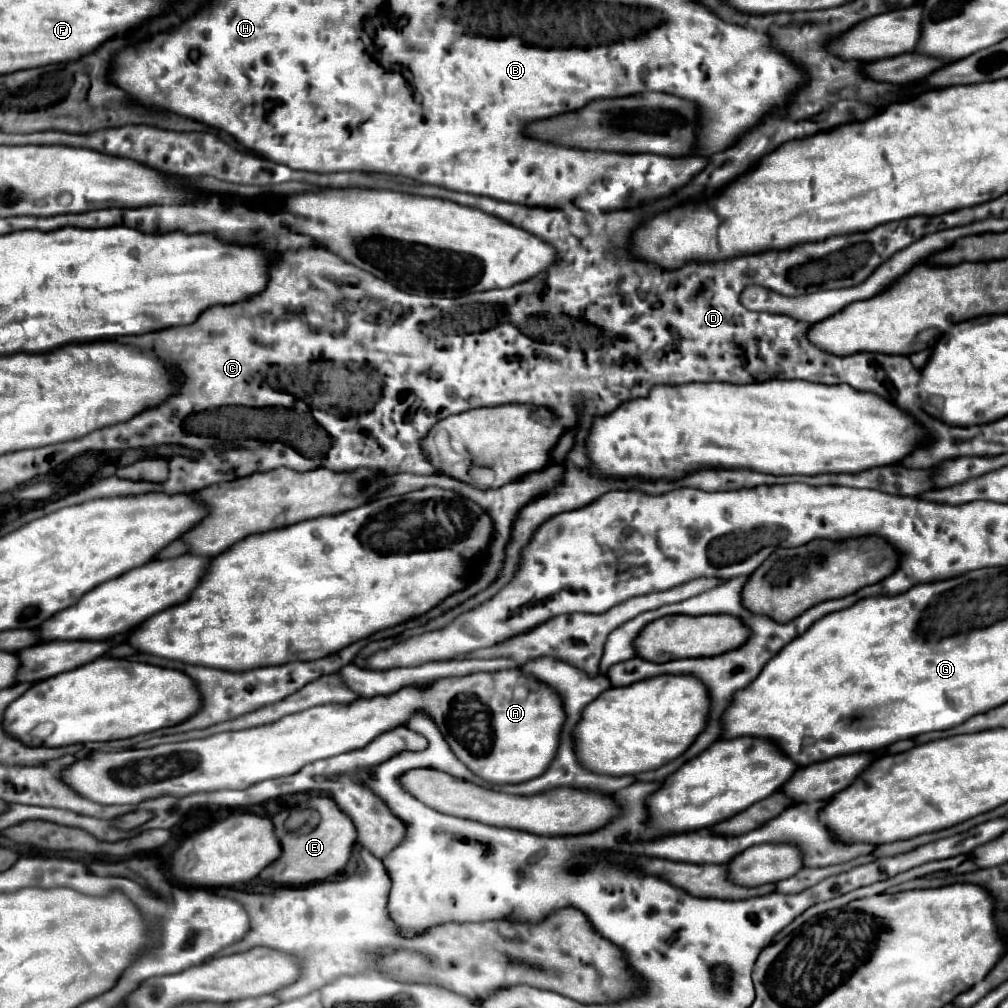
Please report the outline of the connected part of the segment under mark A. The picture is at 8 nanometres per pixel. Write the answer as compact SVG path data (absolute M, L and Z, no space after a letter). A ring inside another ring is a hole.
M512 668L500 672L476 672L468 676L440 678L428 686L406 686L388 696L374 698L358 698L354 704L324 704L314 706L298 714L284 716L282 720L258 728L238 730L238 732L222 732L202 740L178 742L178 744L160 744L148 750L122 750L122 752L92 752L82 760L70 764L62 774L62 782L80 794L86 800L98 804L140 804L142 800L172 794L172 796L188 796L194 792L210 792L210 790L244 790L252 784L258 784L268 778L288 776L298 772L302 766L332 758L356 748L364 748L376 736L394 730L406 724L416 712L426 714L432 722L436 722L444 740L450 744L452 752L458 756L468 770L478 774L482 780L490 784L518 784L532 778L542 776L548 770L550 762L556 756L560 744L560 732L566 722L566 710L562 698L548 684L540 682L532 674Z

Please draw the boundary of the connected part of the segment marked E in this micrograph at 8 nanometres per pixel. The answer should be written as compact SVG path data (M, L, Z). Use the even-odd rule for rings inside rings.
M314 796L310 810L294 810L286 808L278 812L274 818L276 834L282 842L282 856L262 870L262 880L272 880L286 886L304 886L310 882L326 880L340 872L350 860L352 846L358 838L354 822L340 810L340 806L328 796Z

